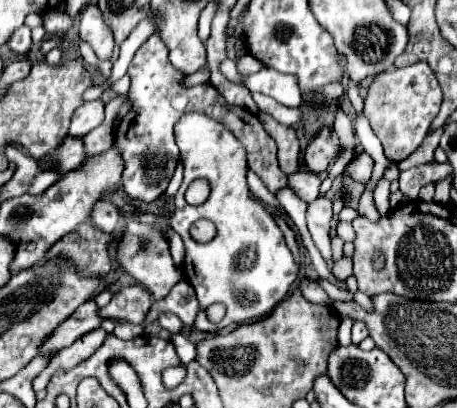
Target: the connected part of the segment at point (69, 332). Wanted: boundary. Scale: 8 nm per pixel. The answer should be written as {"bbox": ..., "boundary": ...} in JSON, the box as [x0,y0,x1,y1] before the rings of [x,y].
{"bbox":[41,299,105,353],"boundary":[[[89,299],[83,305],[79,305],[79,309],[65,323],[61,323],[55,329],[55,333],[45,341],[41,351],[49,353],[49,351],[65,349],[71,343],[75,343],[79,337],[83,337],[85,333],[99,329],[103,321],[105,317],[99,315],[99,307],[95,305],[95,299]]]}

